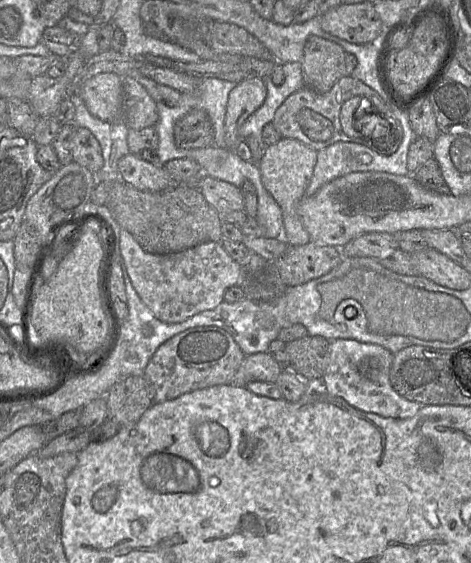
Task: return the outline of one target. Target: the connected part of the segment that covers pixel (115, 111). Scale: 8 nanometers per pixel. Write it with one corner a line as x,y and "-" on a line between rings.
100,73
86,80
79,96
88,111
106,122
123,122
123,78
115,73

